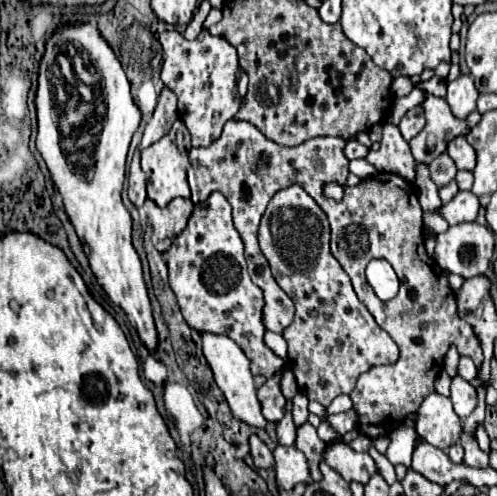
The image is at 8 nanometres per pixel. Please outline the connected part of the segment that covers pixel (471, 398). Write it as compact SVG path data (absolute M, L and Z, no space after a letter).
M454 376L452 386L450 386L450 400L452 400L454 412L464 422L476 408L476 388L470 382L466 382L464 378Z

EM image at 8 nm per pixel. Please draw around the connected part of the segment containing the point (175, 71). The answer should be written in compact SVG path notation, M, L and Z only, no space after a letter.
M206 28L192 42L178 32L162 32L158 40L162 44L162 82L178 98L178 112L192 134L192 146L210 146L242 104L236 92L240 72L236 48L222 36L212 36Z

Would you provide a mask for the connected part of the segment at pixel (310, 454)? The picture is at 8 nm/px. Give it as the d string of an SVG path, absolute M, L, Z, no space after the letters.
M302 424L298 430L296 430L296 444L294 444L300 452L306 454L308 458L308 464L310 464L310 476L312 480L320 480L322 474L318 470L318 464L320 464L320 454L322 450L326 448L326 444L318 438L316 434L316 428L312 424Z

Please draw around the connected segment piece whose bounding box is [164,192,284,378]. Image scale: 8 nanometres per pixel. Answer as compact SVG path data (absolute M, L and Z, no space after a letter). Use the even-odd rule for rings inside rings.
M212 192L208 200L194 206L188 226L164 256L170 272L170 288L178 298L184 320L194 330L232 338L250 360L254 376L262 374L272 378L284 368L284 360L264 342L266 328L262 326L262 290L250 280L244 244L232 224L230 204L224 194Z

